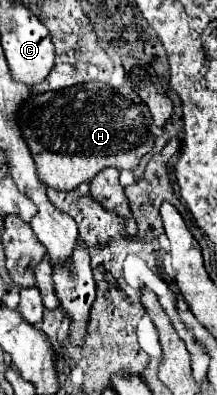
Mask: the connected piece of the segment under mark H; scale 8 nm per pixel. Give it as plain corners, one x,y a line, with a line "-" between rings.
99,81
67,87
61,91
47,91
39,95
31,95
21,103
21,109
17,113
17,123
21,129
21,135
25,143
29,145
29,151
33,155
39,181
47,187
71,191
79,183
85,183
93,179
99,171
105,167
115,169
135,169
139,159
153,149
155,137
151,133
151,113
147,105
137,97
137,93
129,87
109,87

